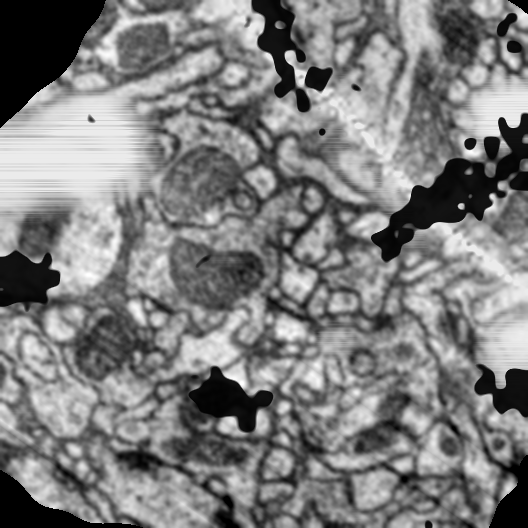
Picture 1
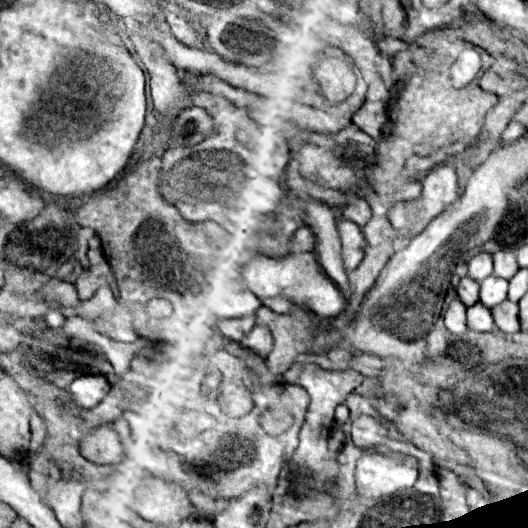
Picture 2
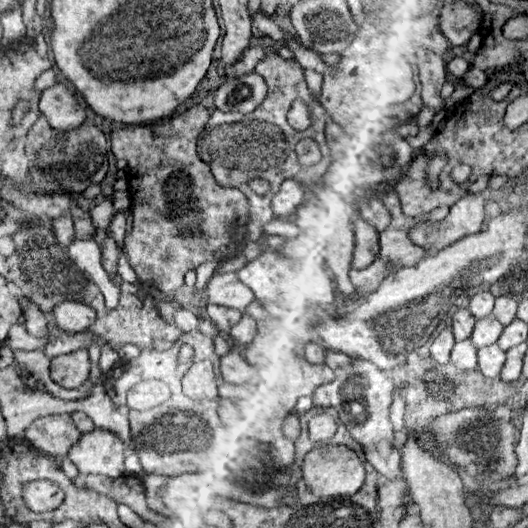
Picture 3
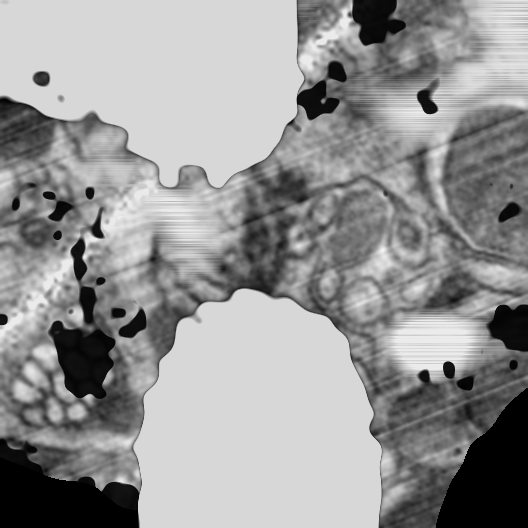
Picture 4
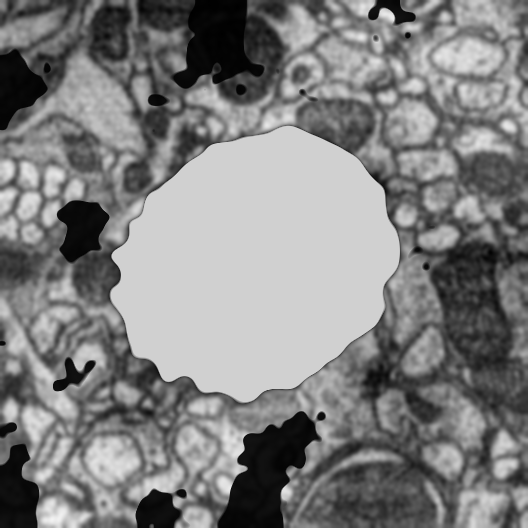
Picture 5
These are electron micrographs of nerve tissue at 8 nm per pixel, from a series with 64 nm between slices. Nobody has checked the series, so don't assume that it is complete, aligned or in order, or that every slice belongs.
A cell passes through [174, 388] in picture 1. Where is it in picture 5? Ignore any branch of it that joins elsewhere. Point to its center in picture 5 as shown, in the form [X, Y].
[421, 359]

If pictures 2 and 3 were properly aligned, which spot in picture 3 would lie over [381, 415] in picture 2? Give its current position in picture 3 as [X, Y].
[342, 419]

